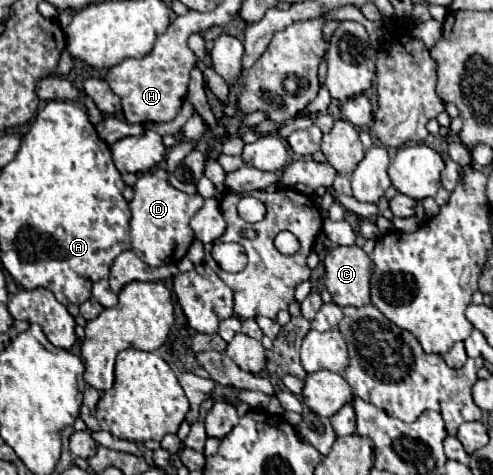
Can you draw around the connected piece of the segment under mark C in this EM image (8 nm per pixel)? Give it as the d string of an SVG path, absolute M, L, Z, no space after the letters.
M335 247L329 249L325 259L325 289L331 293L339 307L361 307L369 299L369 279L373 263L369 255L357 247Z

